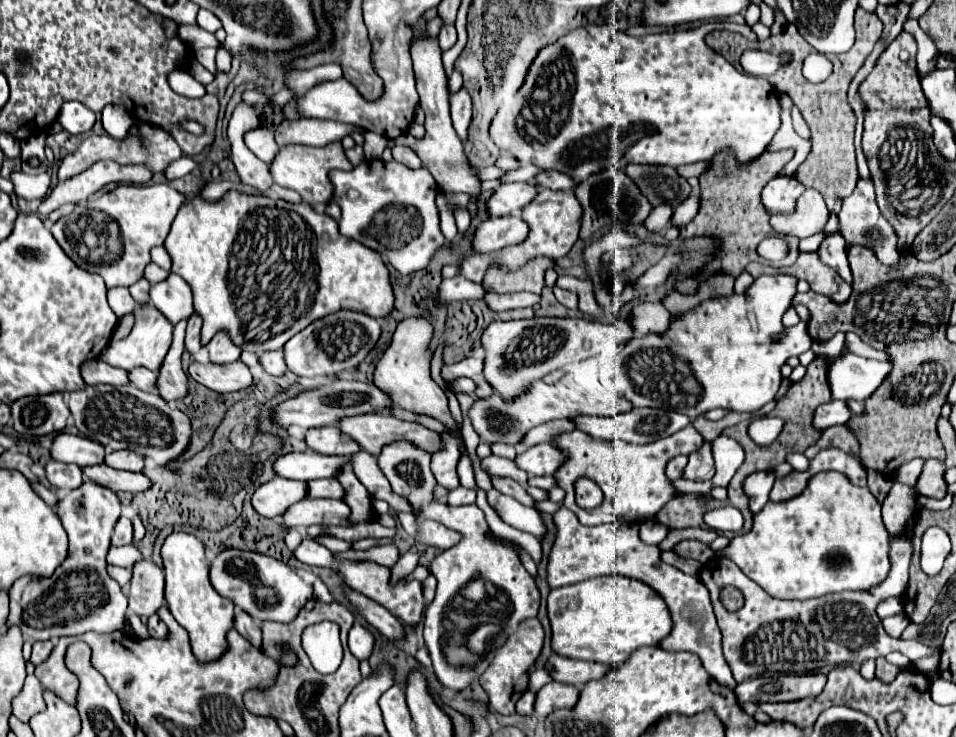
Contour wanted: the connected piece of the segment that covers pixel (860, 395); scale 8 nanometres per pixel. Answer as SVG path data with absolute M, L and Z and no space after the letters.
M853 353L831 361L827 377L833 399L867 401L867 397L871 397L871 393L875 393L875 389L887 379L891 369L891 361L865 359Z

